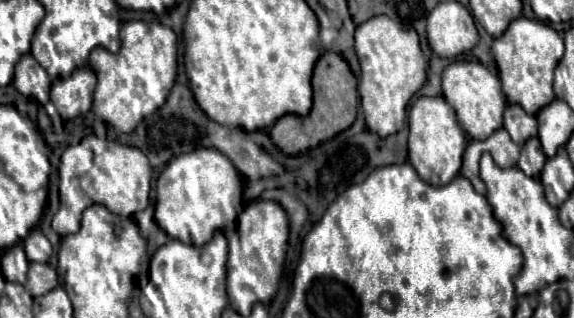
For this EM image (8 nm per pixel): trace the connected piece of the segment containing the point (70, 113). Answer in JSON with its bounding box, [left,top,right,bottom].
[51,67,95,121]

